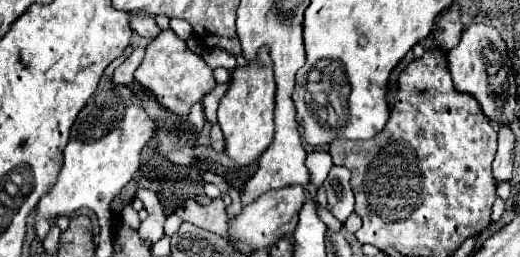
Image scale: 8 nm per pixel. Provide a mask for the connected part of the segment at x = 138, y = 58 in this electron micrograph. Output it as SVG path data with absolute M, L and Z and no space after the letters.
M134 48L132 56L128 60L124 60L112 74L112 84L126 84L130 86L134 82L134 70L140 66L144 58L144 48Z

